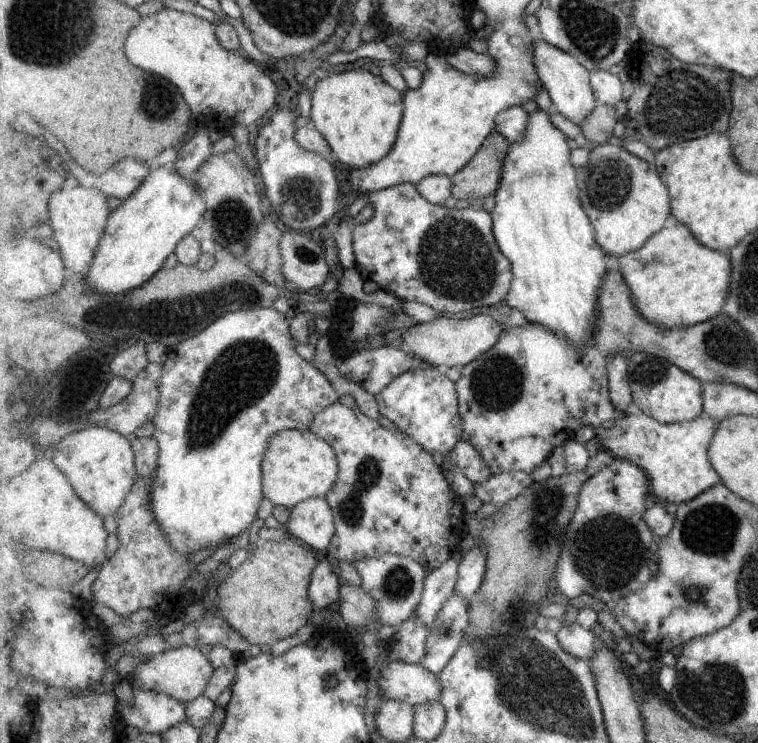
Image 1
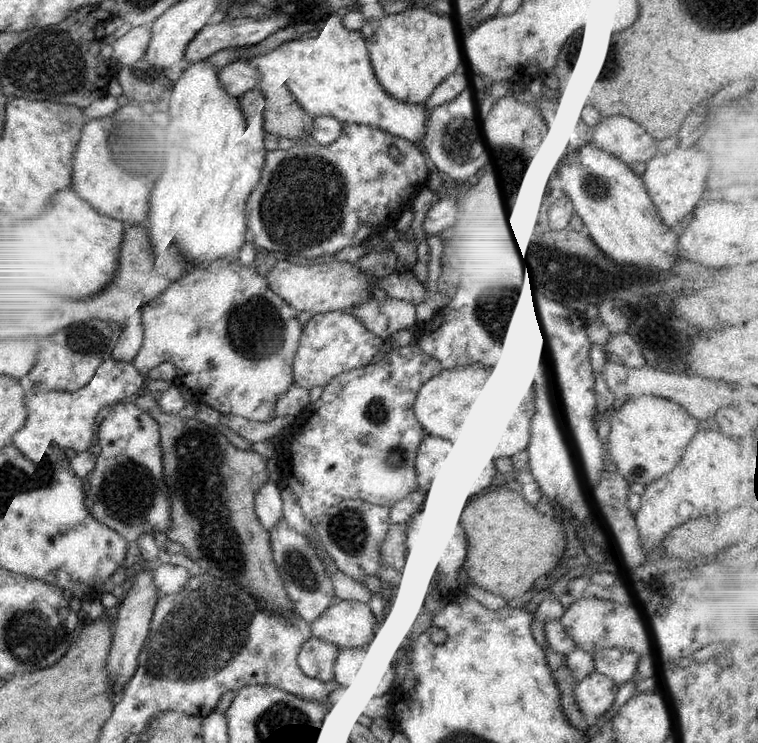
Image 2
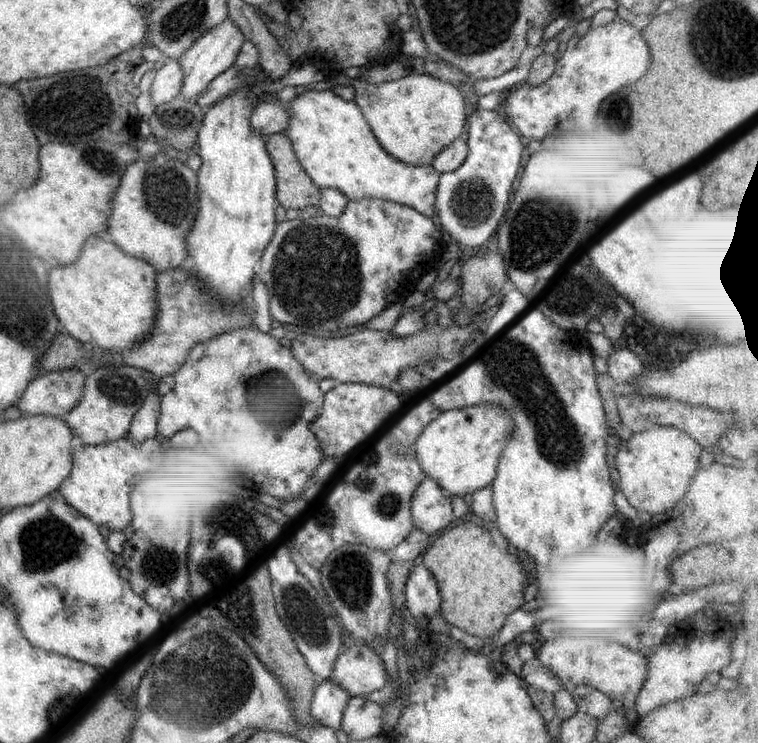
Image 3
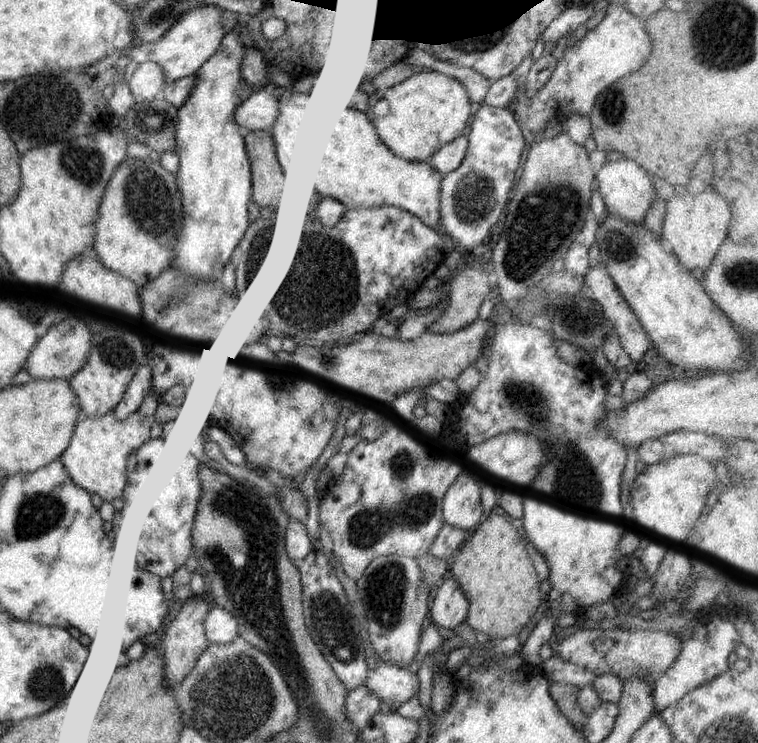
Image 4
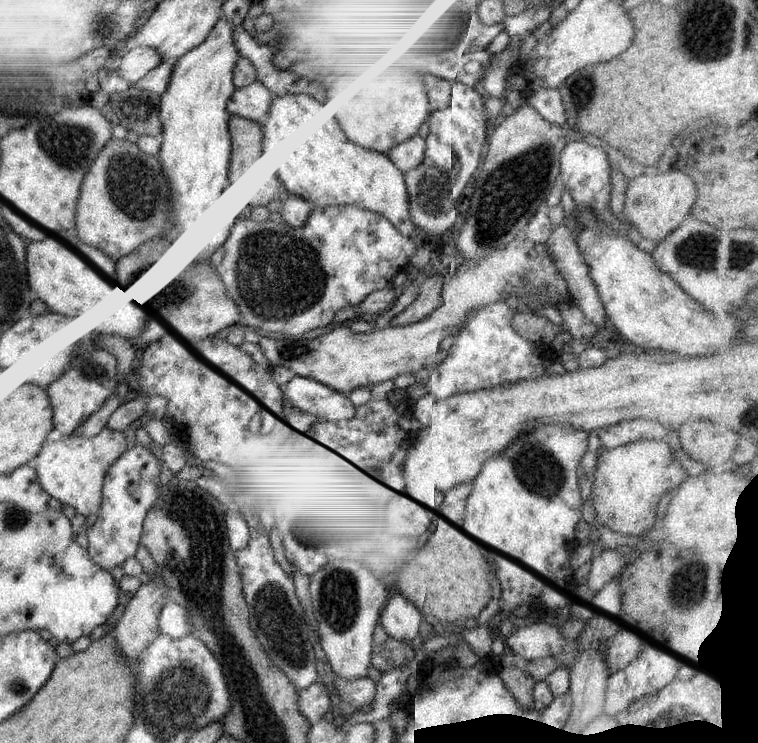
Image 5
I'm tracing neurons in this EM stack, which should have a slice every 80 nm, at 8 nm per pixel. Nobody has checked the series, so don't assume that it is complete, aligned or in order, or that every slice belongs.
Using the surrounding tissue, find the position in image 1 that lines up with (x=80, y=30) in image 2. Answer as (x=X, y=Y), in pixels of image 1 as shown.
(x=651, y=68)

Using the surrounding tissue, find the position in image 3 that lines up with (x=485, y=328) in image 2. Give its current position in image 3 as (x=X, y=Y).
(x=481, y=374)

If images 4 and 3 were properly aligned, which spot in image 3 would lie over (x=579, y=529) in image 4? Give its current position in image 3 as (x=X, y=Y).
(x=554, y=536)

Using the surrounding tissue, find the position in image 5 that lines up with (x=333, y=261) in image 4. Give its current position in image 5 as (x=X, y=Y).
(x=298, y=258)

